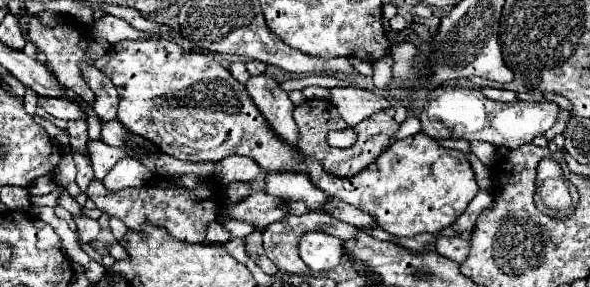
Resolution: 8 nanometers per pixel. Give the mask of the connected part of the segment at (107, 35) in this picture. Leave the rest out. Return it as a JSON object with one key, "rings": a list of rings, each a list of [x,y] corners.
{"rings":[[[103,16],[101,20],[97,20],[93,24],[91,32],[95,36],[105,38],[109,44],[115,44],[121,40],[143,40],[143,38],[151,36],[149,32],[139,32],[133,26],[129,26],[125,20],[115,18],[115,16]]]}

